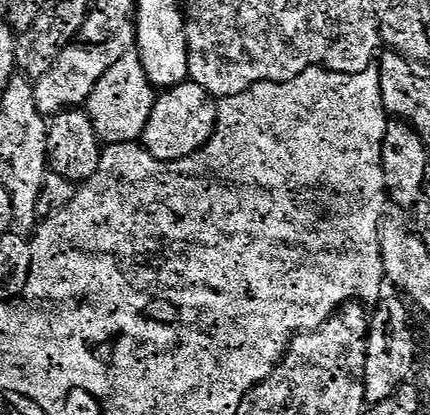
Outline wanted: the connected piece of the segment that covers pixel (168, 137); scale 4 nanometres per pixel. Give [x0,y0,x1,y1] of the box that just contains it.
[140,80,218,161]

